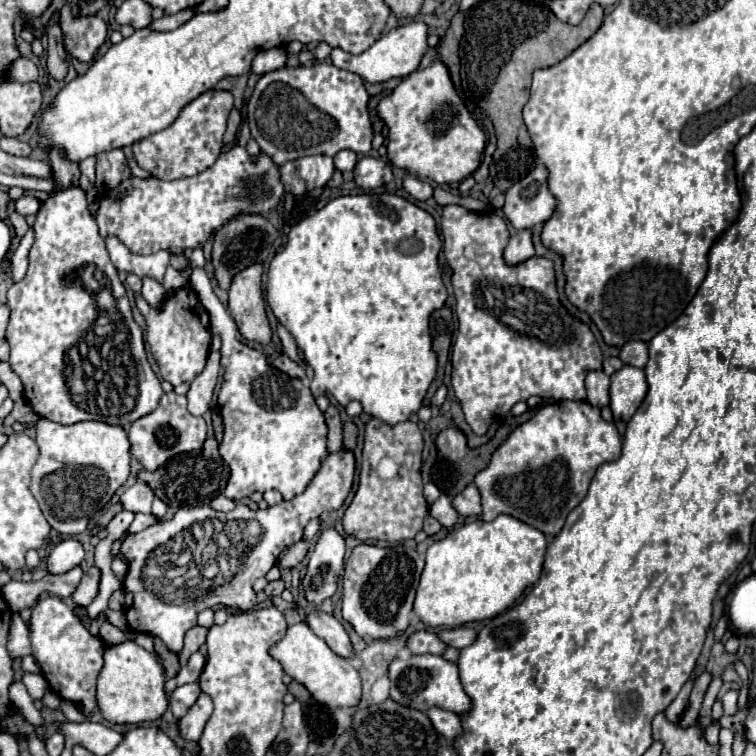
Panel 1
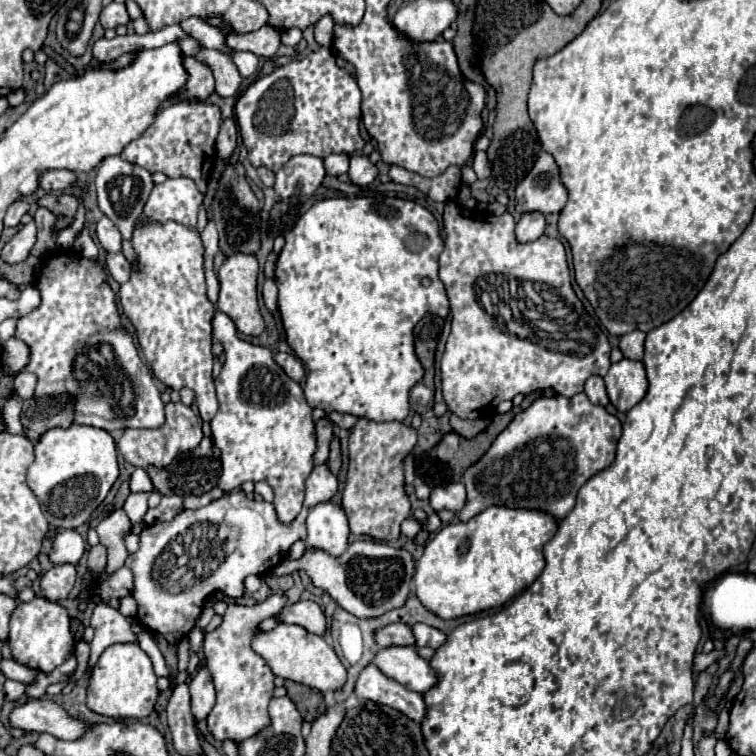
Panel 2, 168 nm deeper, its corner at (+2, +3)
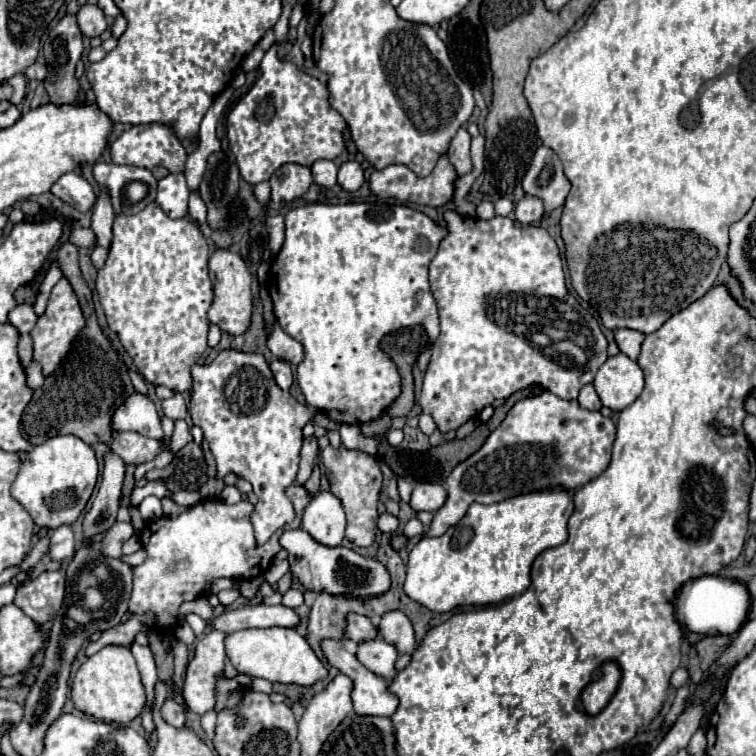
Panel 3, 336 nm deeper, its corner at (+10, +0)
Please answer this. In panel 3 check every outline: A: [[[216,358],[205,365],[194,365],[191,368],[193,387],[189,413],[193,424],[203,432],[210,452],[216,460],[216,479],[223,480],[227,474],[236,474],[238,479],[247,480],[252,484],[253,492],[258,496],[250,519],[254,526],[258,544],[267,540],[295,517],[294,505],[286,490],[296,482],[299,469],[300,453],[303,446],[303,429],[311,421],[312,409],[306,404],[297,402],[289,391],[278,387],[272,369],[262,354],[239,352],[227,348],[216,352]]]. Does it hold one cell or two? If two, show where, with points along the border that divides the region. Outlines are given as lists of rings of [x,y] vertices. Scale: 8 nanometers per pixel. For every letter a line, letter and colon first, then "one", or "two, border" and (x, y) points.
A: one

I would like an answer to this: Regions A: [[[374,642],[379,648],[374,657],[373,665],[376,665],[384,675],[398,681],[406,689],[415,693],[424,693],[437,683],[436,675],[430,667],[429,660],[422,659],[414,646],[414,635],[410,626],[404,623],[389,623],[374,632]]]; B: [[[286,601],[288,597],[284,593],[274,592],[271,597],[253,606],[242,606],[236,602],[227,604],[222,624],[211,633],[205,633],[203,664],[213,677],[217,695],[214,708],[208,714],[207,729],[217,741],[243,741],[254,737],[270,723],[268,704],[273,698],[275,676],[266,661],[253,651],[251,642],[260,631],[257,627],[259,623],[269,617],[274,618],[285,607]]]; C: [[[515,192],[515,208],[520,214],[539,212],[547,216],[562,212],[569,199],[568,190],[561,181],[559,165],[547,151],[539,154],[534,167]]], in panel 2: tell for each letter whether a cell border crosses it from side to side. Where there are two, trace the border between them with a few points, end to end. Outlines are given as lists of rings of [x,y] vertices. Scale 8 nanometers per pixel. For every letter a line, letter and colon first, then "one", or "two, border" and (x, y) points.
A: two, border (412, 646), (407, 644), (390, 644), (379, 648)
B: one
C: one

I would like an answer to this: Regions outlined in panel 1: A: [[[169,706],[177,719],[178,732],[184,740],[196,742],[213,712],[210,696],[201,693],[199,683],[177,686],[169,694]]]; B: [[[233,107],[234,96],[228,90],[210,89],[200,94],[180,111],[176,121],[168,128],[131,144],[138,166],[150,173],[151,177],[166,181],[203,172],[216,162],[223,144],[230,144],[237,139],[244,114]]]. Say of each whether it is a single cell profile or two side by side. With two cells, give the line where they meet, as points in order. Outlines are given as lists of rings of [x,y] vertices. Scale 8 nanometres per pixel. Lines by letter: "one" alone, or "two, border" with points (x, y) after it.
A: two, border (200, 692), (186, 713), (177, 719)
B: two, border (233, 109), (228, 114), (222, 137), (223, 143)

